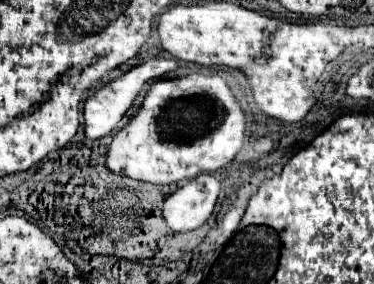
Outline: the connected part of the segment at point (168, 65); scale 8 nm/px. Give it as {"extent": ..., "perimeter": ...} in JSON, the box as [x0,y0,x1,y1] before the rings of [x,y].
{"extent":[84,59,178,139],"perimeter":[[[150,59],[146,63],[140,63],[136,67],[132,67],[128,73],[124,73],[122,77],[106,83],[104,87],[100,87],[96,93],[92,93],[86,101],[84,101],[84,133],[88,139],[100,139],[104,135],[108,135],[110,131],[114,131],[120,123],[120,119],[126,115],[126,111],[132,107],[134,99],[138,97],[140,89],[146,83],[152,83],[156,79],[160,79],[164,73],[178,69],[178,61],[174,59]]]}

